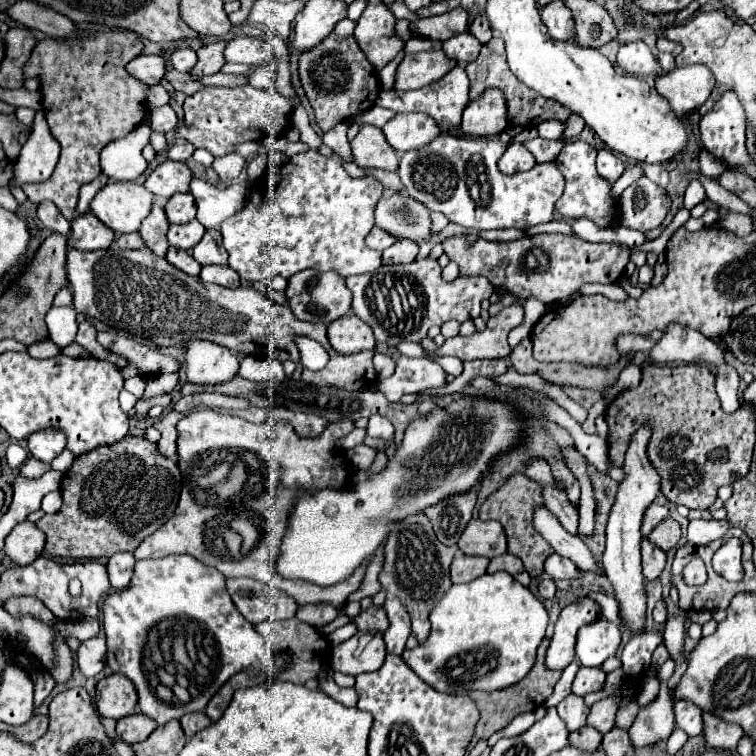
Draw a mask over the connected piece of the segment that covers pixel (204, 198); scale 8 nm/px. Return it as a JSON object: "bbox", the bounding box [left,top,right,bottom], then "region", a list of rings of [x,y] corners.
{"bbox":[190,176,248,228],"region":[[[194,176],[190,182],[190,194],[196,198],[196,218],[206,228],[218,228],[226,218],[238,212],[238,204],[240,208],[246,204],[248,184],[234,184],[230,190],[218,190],[210,182]]]}

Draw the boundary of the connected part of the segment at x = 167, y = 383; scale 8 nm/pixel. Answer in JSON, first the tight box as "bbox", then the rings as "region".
{"bbox":[142,374,178,398],"region":[[[158,374],[148,378],[148,386],[142,394],[142,398],[152,398],[158,394],[172,394],[178,386],[178,374]]]}

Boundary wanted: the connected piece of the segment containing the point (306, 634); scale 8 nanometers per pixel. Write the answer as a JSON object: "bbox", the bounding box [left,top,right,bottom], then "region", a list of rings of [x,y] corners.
{"bbox":[206,618,330,722],"region":[[[292,618],[292,620],[274,620],[274,622],[266,620],[266,622],[256,624],[254,628],[266,640],[266,652],[264,652],[264,656],[256,664],[252,664],[244,672],[238,672],[236,676],[232,676],[218,690],[218,694],[212,698],[212,702],[208,702],[206,714],[208,714],[208,718],[212,722],[216,722],[224,714],[224,710],[230,704],[232,694],[234,694],[236,688],[258,686],[258,684],[264,684],[264,682],[294,682],[294,684],[304,684],[308,678],[316,678],[318,676],[318,672],[322,670],[324,654],[326,654],[326,660],[328,660],[330,644],[326,642],[326,638],[314,626],[310,626],[306,622],[300,622],[298,618]]]}

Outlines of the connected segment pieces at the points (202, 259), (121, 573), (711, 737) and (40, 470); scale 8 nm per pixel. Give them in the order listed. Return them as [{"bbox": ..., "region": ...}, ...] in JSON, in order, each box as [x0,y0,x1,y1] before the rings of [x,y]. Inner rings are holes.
[{"bbox":[192,230,228,266],"region":[[[208,230],[204,234],[204,238],[194,246],[192,256],[202,266],[208,266],[208,264],[226,264],[228,252],[222,246],[222,234],[218,230]]]},{"bbox":[108,552,134,588],"region":[[[116,552],[108,558],[108,576],[110,576],[110,584],[114,588],[126,588],[132,580],[134,574],[134,556],[130,552]]]},{"bbox":[704,712,742,750],"region":[[[704,712],[704,738],[708,748],[716,750],[736,750],[738,740],[742,738],[740,726],[732,722],[724,722],[722,718],[716,718],[710,712]]]},{"bbox":[20,458,50,478],"region":[[[26,458],[26,462],[22,464],[22,468],[20,468],[20,474],[22,476],[28,476],[28,478],[38,478],[38,476],[42,476],[44,472],[48,472],[50,470],[50,464],[44,464],[44,462],[40,462],[40,460],[36,460],[36,458]]]}]

